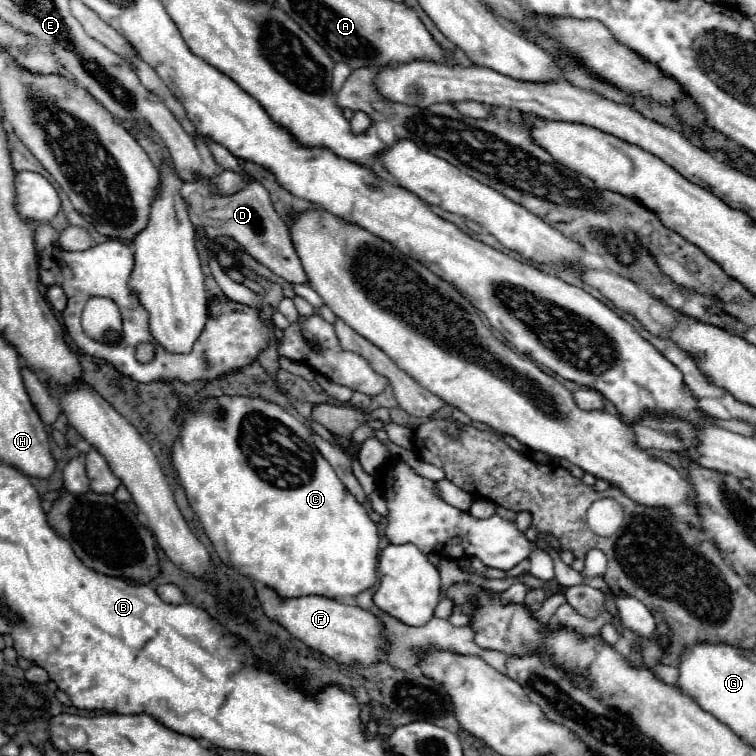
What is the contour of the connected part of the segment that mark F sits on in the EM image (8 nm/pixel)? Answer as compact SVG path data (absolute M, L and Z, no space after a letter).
M256 587L256 599L270 619L280 623L290 635L304 641L310 649L346 665L368 667L376 663L376 653L380 651L380 623L376 623L372 613L320 595L284 599L272 587Z

